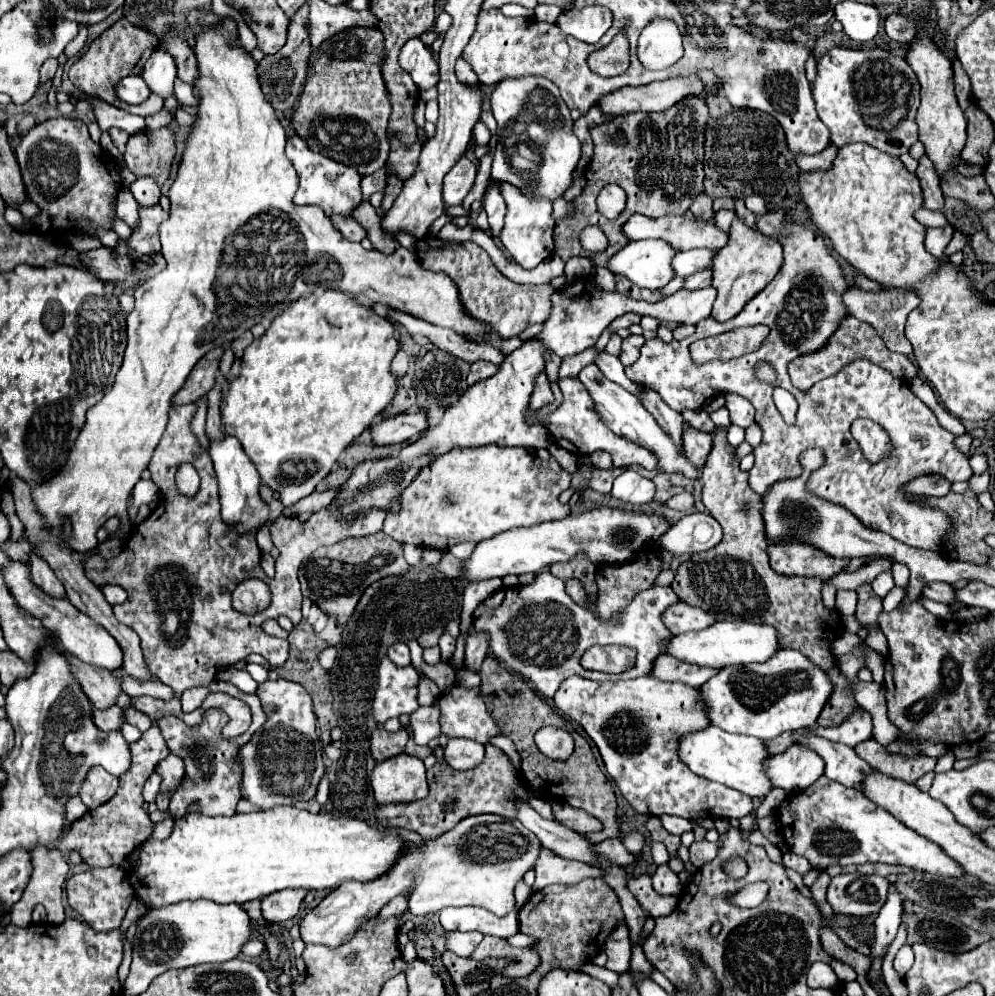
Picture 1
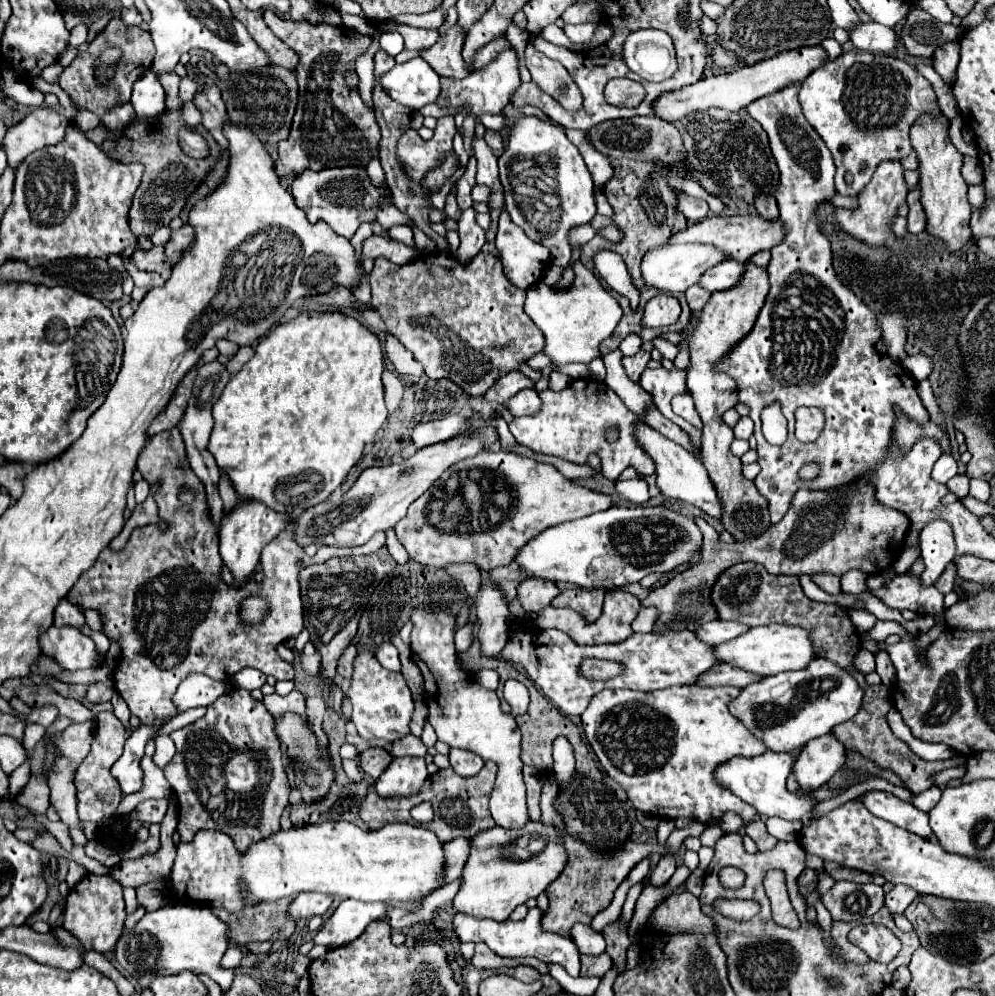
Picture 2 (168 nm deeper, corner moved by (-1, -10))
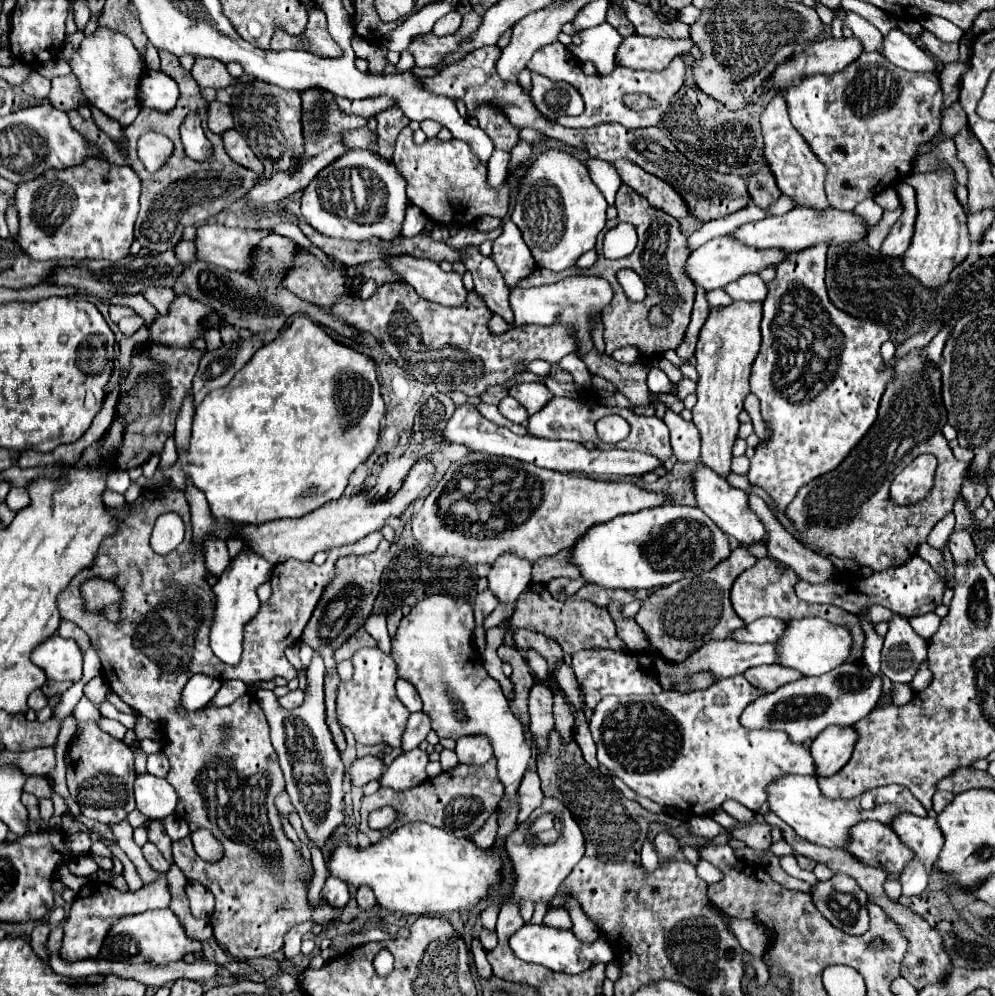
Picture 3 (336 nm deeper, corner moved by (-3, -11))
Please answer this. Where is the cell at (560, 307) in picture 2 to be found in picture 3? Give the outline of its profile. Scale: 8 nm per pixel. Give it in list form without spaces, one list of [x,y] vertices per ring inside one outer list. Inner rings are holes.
[[[571,276],[571,278],[565,278],[563,282],[549,284],[549,286],[513,288],[509,296],[509,304],[511,304],[511,310],[515,312],[517,324],[541,324],[541,326],[567,324],[575,328],[575,336],[579,340],[577,354],[583,354],[593,348],[589,318],[591,314],[599,316],[599,312],[611,302],[611,298],[613,298],[613,288],[607,280],[595,278],[595,276]]]

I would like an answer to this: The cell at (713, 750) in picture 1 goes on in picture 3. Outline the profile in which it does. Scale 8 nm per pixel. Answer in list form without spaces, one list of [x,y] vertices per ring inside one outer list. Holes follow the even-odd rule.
[[[785,776],[785,780],[777,780],[769,788],[769,806],[801,838],[825,848],[845,848],[849,842],[849,830],[861,820],[877,820],[881,824],[891,826],[893,818],[903,812],[915,816],[927,816],[923,804],[919,804],[919,800],[915,800],[915,796],[911,796],[911,792],[907,792],[907,788],[899,784],[879,786],[849,800],[841,798],[831,800],[821,794],[815,776]]]

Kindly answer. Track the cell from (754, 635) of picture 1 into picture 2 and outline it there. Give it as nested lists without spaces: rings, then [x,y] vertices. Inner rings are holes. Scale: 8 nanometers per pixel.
[[[765,625],[765,627],[751,627],[747,633],[725,641],[721,645],[715,645],[715,659],[719,663],[727,663],[731,667],[767,677],[767,675],[777,675],[781,671],[791,671],[791,669],[801,669],[809,659],[815,657],[815,651],[811,647],[811,641],[807,637],[807,631],[801,627],[793,625]]]

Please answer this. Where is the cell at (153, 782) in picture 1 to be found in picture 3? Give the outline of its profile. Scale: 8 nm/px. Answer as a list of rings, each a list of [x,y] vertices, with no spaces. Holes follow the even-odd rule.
[[[153,820],[151,824],[149,824],[149,830],[147,830],[147,836],[149,836],[149,842],[153,842],[157,848],[159,848],[159,852],[163,854],[163,858],[169,862],[169,864],[173,864],[173,854],[171,854],[171,838],[165,834],[165,830],[163,830],[163,826],[161,826],[161,822],[157,820]]]

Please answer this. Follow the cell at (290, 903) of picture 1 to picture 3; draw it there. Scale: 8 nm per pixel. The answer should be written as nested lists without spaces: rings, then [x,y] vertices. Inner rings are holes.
[[[329,876],[323,886],[323,898],[333,908],[343,908],[349,902],[349,886],[343,880],[339,880],[337,876]]]

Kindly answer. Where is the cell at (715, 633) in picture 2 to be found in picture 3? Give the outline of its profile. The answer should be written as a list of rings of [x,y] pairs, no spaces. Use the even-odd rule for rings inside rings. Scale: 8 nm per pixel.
[[[759,618],[751,624],[747,624],[745,628],[741,628],[739,632],[735,632],[733,640],[739,642],[753,642],[753,644],[765,644],[765,642],[777,642],[779,636],[783,636],[783,632],[787,630],[789,622],[779,620],[779,618]]]

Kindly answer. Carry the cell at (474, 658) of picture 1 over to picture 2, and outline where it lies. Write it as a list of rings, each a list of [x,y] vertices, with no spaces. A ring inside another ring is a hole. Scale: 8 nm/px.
[[[483,575],[483,587],[477,597],[477,617],[479,617],[479,633],[477,641],[481,645],[483,657],[497,657],[501,647],[505,645],[505,627],[509,621],[507,603],[503,601],[503,595],[497,593],[495,585],[489,581],[487,575]]]

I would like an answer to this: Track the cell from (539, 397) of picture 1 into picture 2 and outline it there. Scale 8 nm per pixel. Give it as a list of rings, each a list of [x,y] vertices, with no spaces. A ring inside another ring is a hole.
[[[523,389],[515,397],[509,399],[507,409],[511,415],[537,415],[541,411],[541,397],[537,389]]]

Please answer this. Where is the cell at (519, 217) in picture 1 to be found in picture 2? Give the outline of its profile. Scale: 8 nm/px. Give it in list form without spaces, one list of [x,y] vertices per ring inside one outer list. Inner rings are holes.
[[[501,211],[495,245],[505,275],[521,289],[541,281],[543,273],[551,267],[549,249],[529,239],[525,231],[511,221],[507,211]]]

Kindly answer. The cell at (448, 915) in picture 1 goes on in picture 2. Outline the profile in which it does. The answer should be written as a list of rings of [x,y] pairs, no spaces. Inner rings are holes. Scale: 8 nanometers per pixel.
[[[533,907],[529,909],[527,917],[523,921],[491,921],[491,919],[473,919],[469,915],[455,915],[453,919],[453,931],[457,933],[459,941],[473,941],[473,943],[485,943],[489,945],[491,951],[495,951],[501,957],[537,957],[545,963],[553,961],[565,967],[565,971],[571,977],[579,977],[579,951],[575,947],[575,943],[567,937],[561,937],[557,933],[547,933],[541,929],[539,921],[541,921],[541,909]]]

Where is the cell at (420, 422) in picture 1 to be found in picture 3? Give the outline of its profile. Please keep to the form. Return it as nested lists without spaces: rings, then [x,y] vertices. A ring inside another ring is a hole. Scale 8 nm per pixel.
[[[461,404],[457,406],[455,414],[451,416],[445,434],[451,444],[463,444],[477,452],[487,452],[495,456],[507,456],[521,462],[537,464],[539,468],[555,470],[555,472],[581,472],[587,476],[643,476],[647,472],[653,472],[655,468],[661,468],[663,462],[651,454],[635,452],[635,450],[587,450],[585,446],[569,440],[545,440],[545,438],[533,438],[533,436],[517,436],[509,428],[497,426],[495,422],[489,422],[483,418],[475,406]]]

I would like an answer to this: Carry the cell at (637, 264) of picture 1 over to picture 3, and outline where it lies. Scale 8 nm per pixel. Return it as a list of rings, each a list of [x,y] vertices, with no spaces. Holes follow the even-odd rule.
[[[719,236],[705,242],[695,252],[691,252],[687,260],[687,274],[691,274],[695,286],[703,286],[705,290],[715,290],[715,288],[725,288],[729,282],[735,282],[745,274],[759,274],[767,266],[779,266],[787,258],[789,252],[781,248],[753,248],[735,240],[733,236]]]

